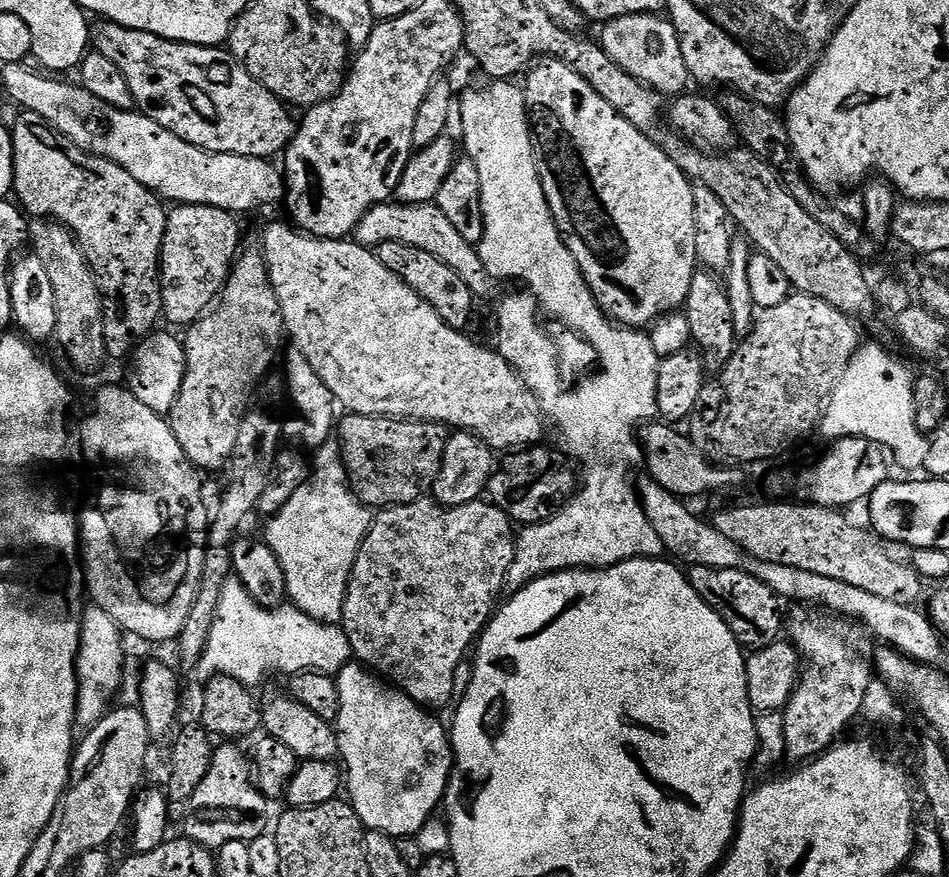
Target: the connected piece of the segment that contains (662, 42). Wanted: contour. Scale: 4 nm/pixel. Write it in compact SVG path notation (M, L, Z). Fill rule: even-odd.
M660 14L623 16L617 20L607 21L603 28L604 33L598 36L599 43L604 53L615 64L622 66L622 70L626 70L642 83L649 84L657 92L680 94L687 89L684 87L690 84L688 67L682 56L680 35L676 33L671 19Z

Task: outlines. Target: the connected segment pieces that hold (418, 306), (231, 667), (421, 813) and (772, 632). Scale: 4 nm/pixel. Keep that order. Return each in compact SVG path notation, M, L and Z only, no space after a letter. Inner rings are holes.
M272 224L264 232L264 245L262 251L264 259L268 262L268 277L271 278L275 293L278 294L280 302L280 313L284 319L284 326L287 335L292 335L295 347L314 366L316 373L326 382L326 386L332 392L332 397L336 399L337 405L341 409L357 416L386 416L395 418L397 421L410 420L430 420L434 424L446 424L449 429L461 432L472 432L482 442L486 442L493 450L508 448L504 450L519 450L529 446L536 446L541 443L544 436L544 424L546 417L541 411L541 405L536 400L536 395L528 389L520 373L511 364L504 361L499 351L483 348L480 344L475 344L470 337L464 336L463 331L450 327L448 323L438 314L436 310L421 295L410 287L398 274L386 270L382 266L380 259L376 257L375 251L364 247L359 242L351 239L343 240L323 240L320 236L309 236L307 232L299 227L288 224Z
M233 576L223 587L222 598L216 611L216 620L212 623L208 635L207 646L202 656L196 662L201 681L215 679L220 675L230 676L249 686L256 686L270 672L280 674L284 664L280 664L280 656L284 656L284 610L281 605L274 609L262 607L251 598L240 580Z
M349 662L338 675L335 677L336 689L338 690L338 714L334 721L336 729L336 741L340 747L338 753L339 759L342 761L343 767L346 769L346 796L353 808L355 808L358 818L364 823L365 829L369 832L383 832L385 836L393 838L401 838L400 836L415 837L416 833L422 830L422 826L426 826L426 822L433 819L432 812L437 807L441 807L442 801L448 790L448 782L452 779L452 766L454 757L452 755L452 742L450 732L447 727L444 728L435 720L431 711L425 710L420 705L414 703L405 692L393 686L391 683L385 682L377 673L369 670L365 665L359 662Z
M691 565L687 569L688 580L698 594L730 626L737 640L745 649L765 648L781 639L780 604L781 597L770 590L758 578L743 568L715 568L714 566Z

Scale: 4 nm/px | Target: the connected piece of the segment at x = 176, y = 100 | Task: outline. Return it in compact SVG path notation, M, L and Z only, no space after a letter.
M101 19L100 25L93 27L90 32L90 40L94 45L95 51L101 52L110 60L118 70L125 75L126 82L132 91L132 99L138 105L139 111L145 116L154 118L154 122L158 122L158 126L166 126L166 130L170 130L174 134L178 134L178 138L182 138L186 142L190 142L194 146L198 146L207 152L229 152L230 154L238 154L239 156L253 156L254 158L276 158L287 149L288 144L296 136L298 127L297 121L292 121L289 109L283 100L280 100L270 90L266 90L266 86L262 86L236 59L233 58L231 51L225 50L223 47L207 48L201 44L180 44L177 40L163 40L161 36L155 36L149 32L139 32L133 28L123 28L121 24L114 24L111 20Z

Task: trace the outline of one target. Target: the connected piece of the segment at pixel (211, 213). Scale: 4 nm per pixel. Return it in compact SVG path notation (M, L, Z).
M182 204L173 209L168 212L168 229L160 251L160 293L164 303L162 316L172 324L191 326L217 303L218 297L223 293L224 283L228 281L232 265L236 263L242 248L240 224L233 213L218 210L214 206Z

